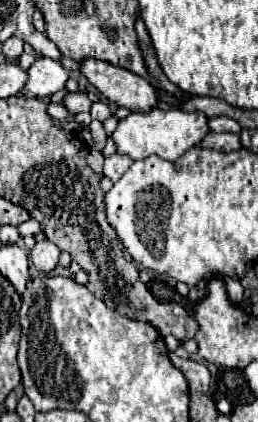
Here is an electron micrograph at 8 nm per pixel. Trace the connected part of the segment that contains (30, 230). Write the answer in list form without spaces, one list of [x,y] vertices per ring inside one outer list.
[[[28,220],[28,222],[22,222],[18,226],[18,234],[24,238],[24,236],[42,236],[42,230],[38,226],[36,220]]]

